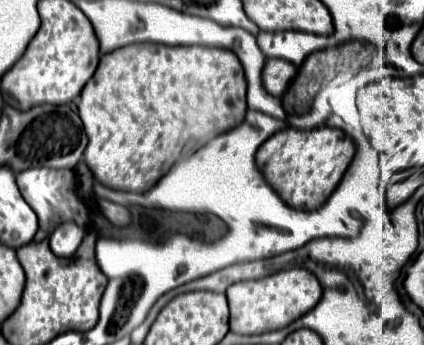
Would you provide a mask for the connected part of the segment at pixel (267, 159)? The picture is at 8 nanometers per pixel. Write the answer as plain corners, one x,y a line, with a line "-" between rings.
326,125
308,131
286,127
274,133
258,149
256,167
262,171
266,183
278,193
278,197
286,205
302,211
312,211
324,205
324,201
336,189
354,157
354,151
354,141
340,129

